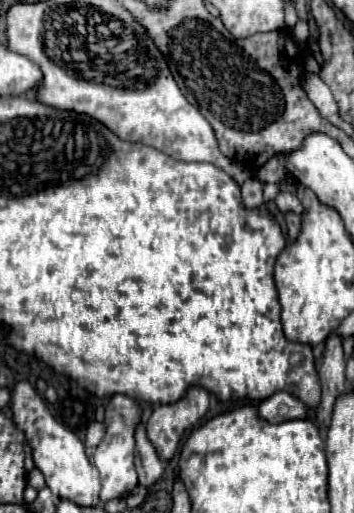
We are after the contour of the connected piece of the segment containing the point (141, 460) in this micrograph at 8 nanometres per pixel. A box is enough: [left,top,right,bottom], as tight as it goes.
[134,424,164,488]

